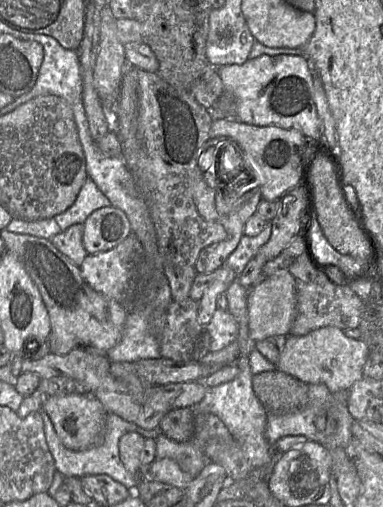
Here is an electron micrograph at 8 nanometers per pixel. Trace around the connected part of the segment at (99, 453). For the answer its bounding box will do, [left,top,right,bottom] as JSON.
[16,390,160,491]

